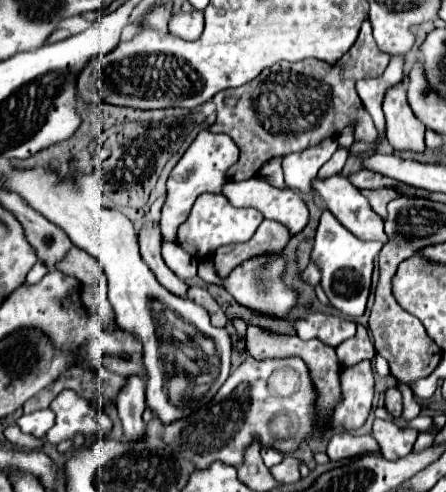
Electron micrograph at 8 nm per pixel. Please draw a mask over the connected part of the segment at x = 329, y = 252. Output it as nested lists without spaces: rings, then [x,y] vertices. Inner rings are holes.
[[[328,209],[322,213],[310,259],[320,269],[322,275],[320,285],[328,295],[332,307],[336,307],[338,311],[350,317],[360,317],[366,311],[370,285],[372,285],[372,271],[380,249],[382,249],[380,241],[362,241],[354,237],[348,229],[344,229],[344,225]]]

